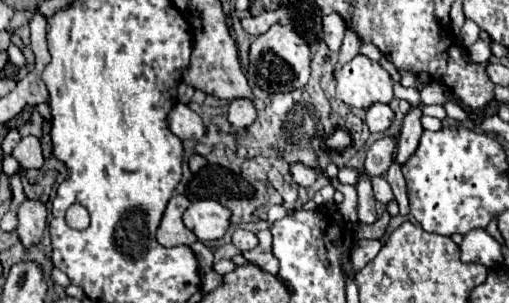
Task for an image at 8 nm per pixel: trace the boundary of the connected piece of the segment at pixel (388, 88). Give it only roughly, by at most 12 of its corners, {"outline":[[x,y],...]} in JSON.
{"outline":[[363,54],[335,74],[355,108],[395,98],[391,74]]}

